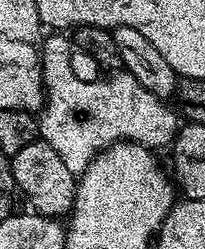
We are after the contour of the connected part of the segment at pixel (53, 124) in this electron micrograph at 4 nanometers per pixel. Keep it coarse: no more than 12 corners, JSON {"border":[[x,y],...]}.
{"border":[[69,36],[40,47],[38,135],[74,176],[129,141],[169,146],[177,112],[127,73],[79,79]]}

